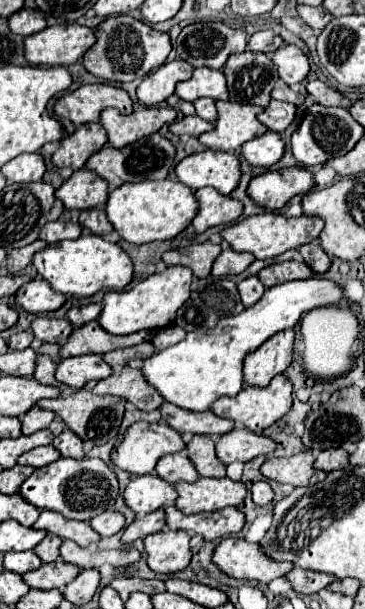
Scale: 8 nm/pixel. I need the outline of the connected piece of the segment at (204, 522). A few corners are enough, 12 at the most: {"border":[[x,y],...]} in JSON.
{"border":[[165,507],[167,527],[203,535],[207,541],[239,533],[245,515],[237,509],[183,513]]}

